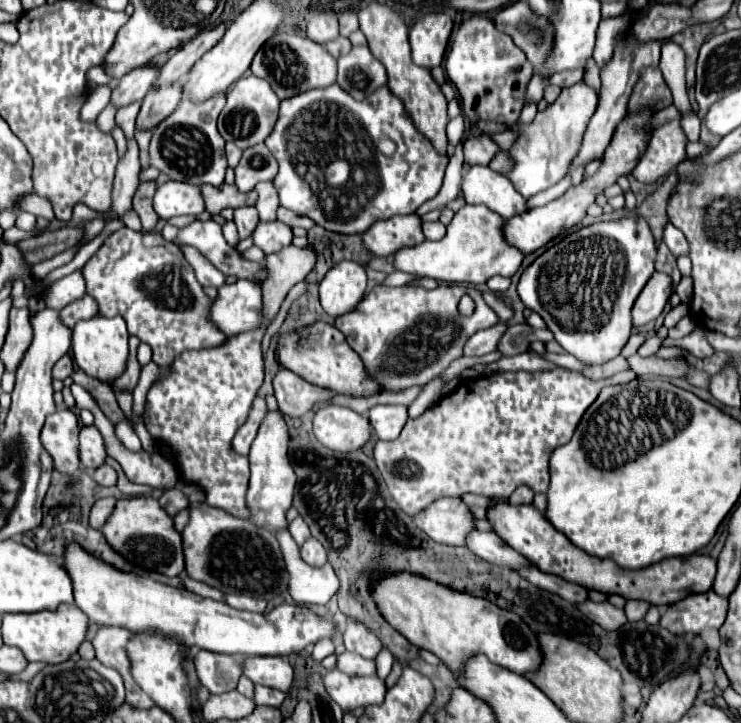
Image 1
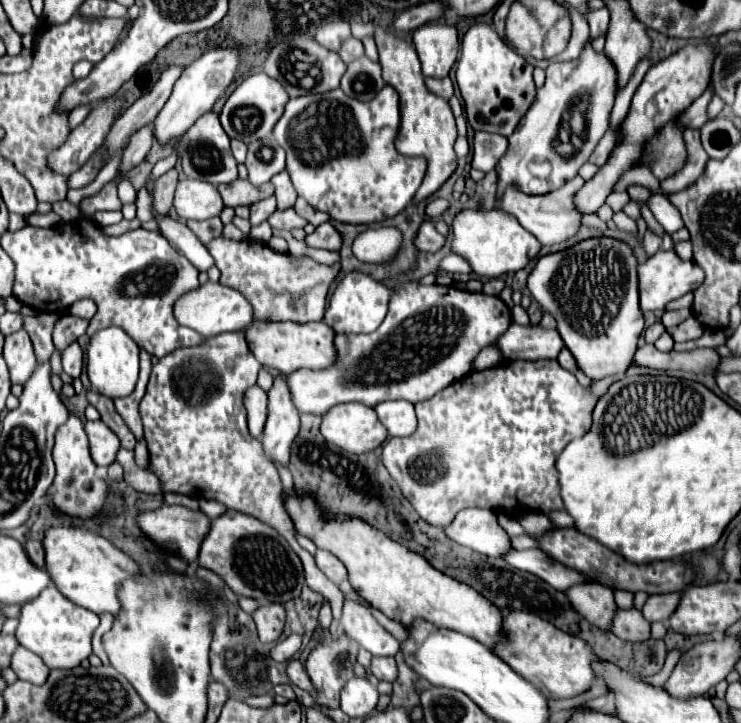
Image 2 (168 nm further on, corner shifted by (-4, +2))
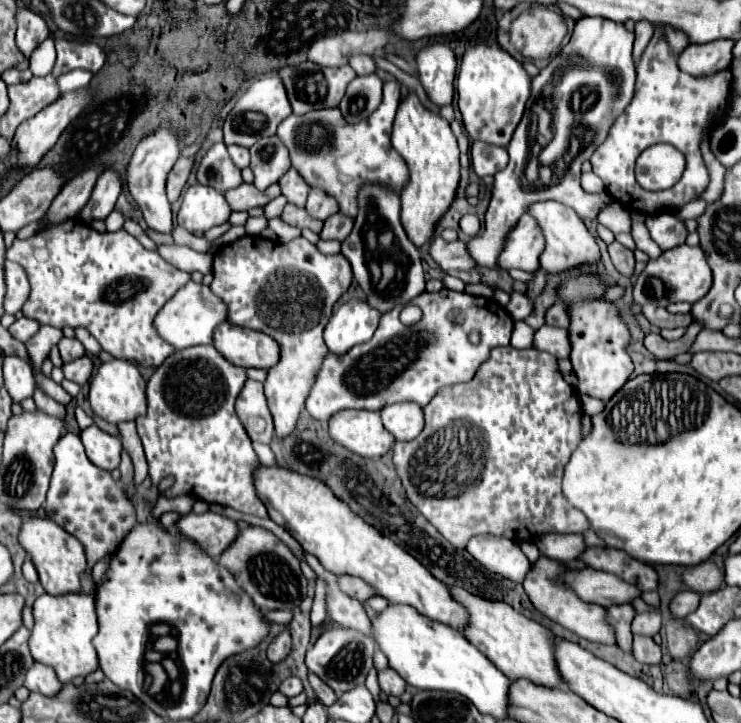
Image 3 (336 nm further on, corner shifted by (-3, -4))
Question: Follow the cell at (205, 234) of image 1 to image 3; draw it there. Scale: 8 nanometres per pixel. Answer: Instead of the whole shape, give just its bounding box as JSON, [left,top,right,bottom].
[210,235,352,439]

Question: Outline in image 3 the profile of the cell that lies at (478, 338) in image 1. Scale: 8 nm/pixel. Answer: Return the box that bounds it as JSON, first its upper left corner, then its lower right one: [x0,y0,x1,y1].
[532,327,568,359]

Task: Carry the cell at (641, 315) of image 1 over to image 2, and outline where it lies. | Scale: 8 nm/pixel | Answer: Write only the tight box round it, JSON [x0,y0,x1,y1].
[637,249,705,311]

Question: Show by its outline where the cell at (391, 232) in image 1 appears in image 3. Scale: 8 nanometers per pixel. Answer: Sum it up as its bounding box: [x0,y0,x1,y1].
[430,237,476,271]

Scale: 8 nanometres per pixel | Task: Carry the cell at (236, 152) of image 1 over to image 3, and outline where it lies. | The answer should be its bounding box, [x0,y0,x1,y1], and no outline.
[228,145,250,169]

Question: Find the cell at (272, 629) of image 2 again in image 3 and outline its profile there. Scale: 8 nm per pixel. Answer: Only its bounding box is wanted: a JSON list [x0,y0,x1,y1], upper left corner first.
[268,629,290,661]

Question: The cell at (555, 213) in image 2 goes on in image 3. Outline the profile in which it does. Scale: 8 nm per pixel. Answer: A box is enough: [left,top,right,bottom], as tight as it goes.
[528,201,600,273]

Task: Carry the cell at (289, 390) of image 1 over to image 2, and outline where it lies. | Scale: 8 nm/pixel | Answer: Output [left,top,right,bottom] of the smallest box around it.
[287,281,511,415]

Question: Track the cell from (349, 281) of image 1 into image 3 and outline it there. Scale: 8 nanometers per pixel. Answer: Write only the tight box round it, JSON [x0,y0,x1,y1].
[324,299,382,355]

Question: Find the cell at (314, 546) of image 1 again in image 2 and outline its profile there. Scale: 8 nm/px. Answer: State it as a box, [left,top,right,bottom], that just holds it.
[315,551,347,583]

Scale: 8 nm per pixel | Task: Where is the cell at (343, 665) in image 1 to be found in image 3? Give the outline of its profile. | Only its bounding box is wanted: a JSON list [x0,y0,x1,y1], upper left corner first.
[378,667,406,697]

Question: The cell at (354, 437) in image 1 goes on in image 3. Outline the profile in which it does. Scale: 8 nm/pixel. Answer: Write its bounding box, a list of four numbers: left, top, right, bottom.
[328,409,394,457]

